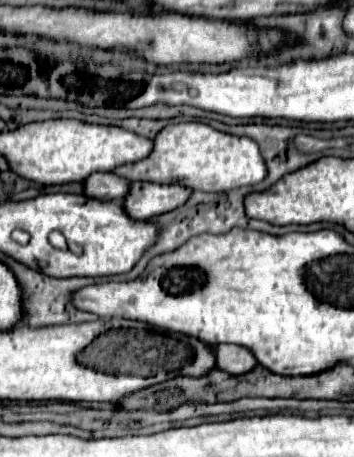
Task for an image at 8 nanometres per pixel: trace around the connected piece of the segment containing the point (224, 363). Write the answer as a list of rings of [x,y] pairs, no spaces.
[[[210,345],[216,351],[216,367],[228,375],[242,375],[256,365],[254,355],[240,345]]]

